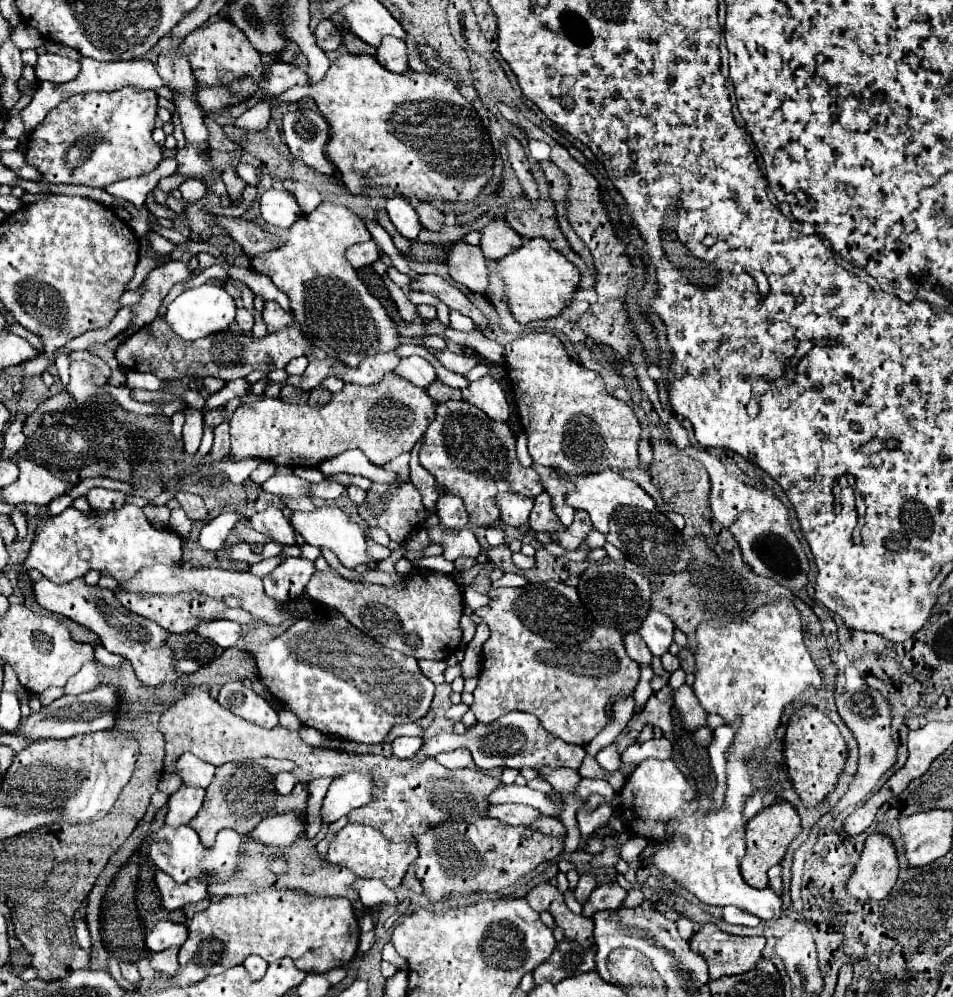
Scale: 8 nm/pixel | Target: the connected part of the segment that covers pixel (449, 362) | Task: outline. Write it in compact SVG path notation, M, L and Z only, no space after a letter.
M435 351L435 357L439 359L439 363L453 371L453 373L459 373L459 375L465 375L469 369L473 369L479 361L477 357L467 357L467 355L457 355L457 353L451 353L451 351Z

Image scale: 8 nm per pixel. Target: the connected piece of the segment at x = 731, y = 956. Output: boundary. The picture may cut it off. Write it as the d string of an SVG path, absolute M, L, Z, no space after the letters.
M705 923L701 925L699 931L693 933L693 937L689 939L691 947L705 959L705 963L709 965L709 979L719 979L721 975L739 975L739 973L747 973L753 971L757 961L761 959L761 951L765 947L765 937L763 935L755 935L755 937L739 937L739 935L731 935L721 931L717 925L713 923Z

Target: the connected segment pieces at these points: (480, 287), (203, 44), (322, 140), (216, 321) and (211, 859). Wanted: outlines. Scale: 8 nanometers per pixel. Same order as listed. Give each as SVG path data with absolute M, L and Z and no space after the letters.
M457 241L447 249L447 267L453 281L465 285L475 293L485 293L489 267L479 247Z
M227 19L211 21L211 23L197 27L193 33L189 33L185 37L179 51L189 57L193 75L195 75L197 83L201 83L201 85L213 85L217 81L231 83L235 79L247 77L247 75L253 75L253 79L259 79L265 71L259 51L249 43L245 33Z
M297 109L283 117L283 135L289 151L319 173L333 175L335 167L325 157L329 125L317 111Z
M199 285L199 287L193 287L193 289L187 289L183 291L175 301L171 301L167 305L167 323L169 327L181 337L181 339L187 339L187 341L195 341L199 337L207 337L209 333L215 333L215 331L225 331L233 319L235 319L235 301L229 297L229 293L223 289L223 287L217 287L217 285Z
M163 825L153 837L149 855L151 855L153 863L157 865L157 869L171 875L177 883L185 883L191 877L197 877L201 881L203 881L203 877L223 881L237 867L237 851L239 851L239 835L231 829L219 831L215 845L211 849L203 849L199 835L189 825L179 825L179 827Z

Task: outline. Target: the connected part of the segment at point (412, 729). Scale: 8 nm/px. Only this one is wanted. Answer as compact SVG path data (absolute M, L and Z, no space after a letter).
M405 723L405 725L395 725L393 729L391 729L391 735L385 739L385 741L393 741L393 739L397 739L397 737L401 737L401 735L411 735L411 737L423 737L423 727L419 727L417 723Z

